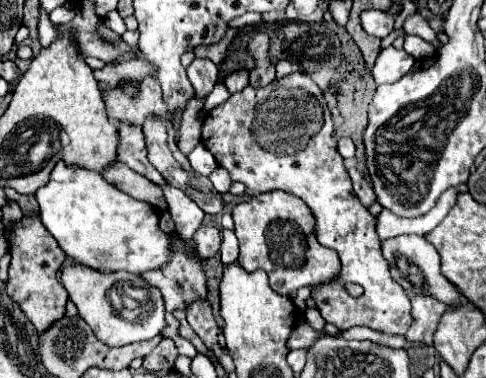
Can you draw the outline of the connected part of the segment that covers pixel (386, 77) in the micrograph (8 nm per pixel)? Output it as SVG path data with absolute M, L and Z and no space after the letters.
M387 48L381 50L381 54L377 56L371 76L375 80L375 84L391 84L397 82L401 76L405 76L413 66L413 56L409 56L405 50L397 50L397 48Z

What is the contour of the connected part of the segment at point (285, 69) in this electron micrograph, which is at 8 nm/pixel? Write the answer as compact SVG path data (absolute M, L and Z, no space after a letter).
M287 60L277 62L277 78L285 78L287 74L293 74L293 72L303 72L303 68L297 64L291 64Z

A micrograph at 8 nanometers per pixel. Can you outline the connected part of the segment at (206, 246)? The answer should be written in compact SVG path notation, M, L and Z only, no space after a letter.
M201 226L195 236L193 236L193 242L195 242L195 250L201 258L211 258L219 252L219 246L221 246L221 232L219 228L215 226Z

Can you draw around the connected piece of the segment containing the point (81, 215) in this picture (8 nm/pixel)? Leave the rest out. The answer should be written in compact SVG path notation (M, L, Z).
M63 160L51 172L49 184L35 192L41 208L41 222L57 240L67 258L97 272L127 270L143 274L159 270L171 260L171 236L159 228L159 212L147 202L135 200L109 184L99 172L69 166Z

